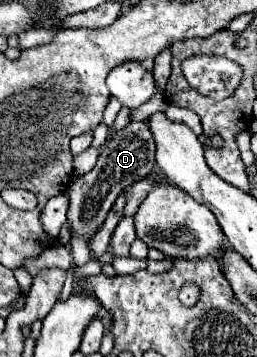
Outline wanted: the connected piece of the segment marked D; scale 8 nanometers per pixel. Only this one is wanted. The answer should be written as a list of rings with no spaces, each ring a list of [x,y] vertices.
[[[131,121],[125,129],[117,131],[101,149],[97,165],[83,177],[73,177],[67,195],[69,195],[69,221],[71,233],[89,239],[103,225],[113,201],[123,193],[127,185],[133,185],[139,179],[145,179],[155,163],[155,141],[149,133],[147,121]]]

